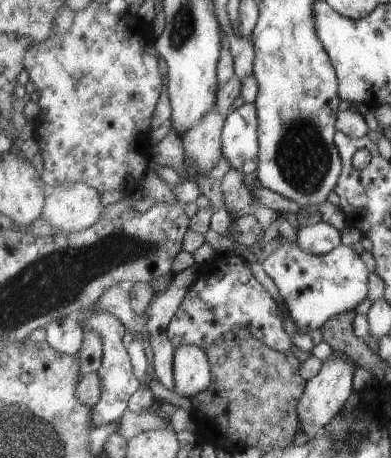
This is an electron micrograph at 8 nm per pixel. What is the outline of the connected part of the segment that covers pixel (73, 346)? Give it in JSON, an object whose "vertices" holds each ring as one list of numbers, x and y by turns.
{"vertices":[[74,315,49,323,46,330,48,331,46,341,52,347,61,353,69,353,69,355,78,357,83,348,86,334,81,322,76,321]]}

